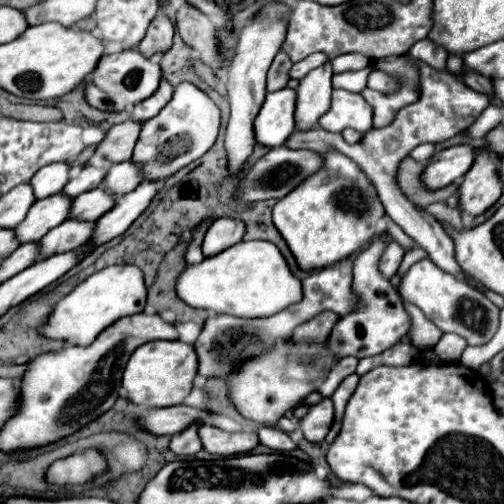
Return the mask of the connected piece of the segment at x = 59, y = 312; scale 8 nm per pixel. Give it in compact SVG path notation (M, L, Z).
M112 265L82 281L64 299L58 301L48 323L40 329L42 335L52 339L64 339L74 345L90 345L106 327L110 327L120 317L142 313L146 305L148 287L144 285L144 275L134 265Z

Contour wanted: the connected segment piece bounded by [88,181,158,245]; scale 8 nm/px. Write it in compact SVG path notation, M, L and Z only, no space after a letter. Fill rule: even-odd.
M144 181L132 193L120 197L120 201L116 201L116 205L96 221L96 233L92 233L88 241L96 241L96 245L102 245L122 235L134 223L134 219L148 207L156 191L158 183Z

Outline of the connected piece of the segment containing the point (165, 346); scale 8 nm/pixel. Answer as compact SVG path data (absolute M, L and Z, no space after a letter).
M152 341L142 345L132 353L124 377L122 387L128 391L126 397L136 405L152 405L152 407L170 407L180 405L184 397L192 391L196 379L196 351L190 343L182 341Z

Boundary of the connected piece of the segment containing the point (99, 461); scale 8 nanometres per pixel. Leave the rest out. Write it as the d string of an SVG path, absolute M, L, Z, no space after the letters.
M90 447L82 453L74 453L70 457L54 461L46 471L46 481L50 485L86 485L94 481L96 477L104 475L108 471L106 455Z

